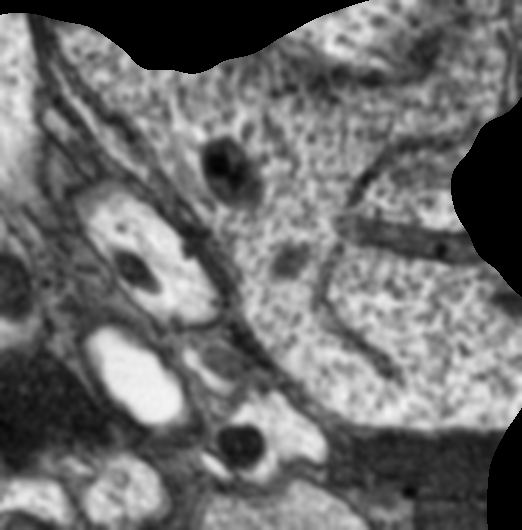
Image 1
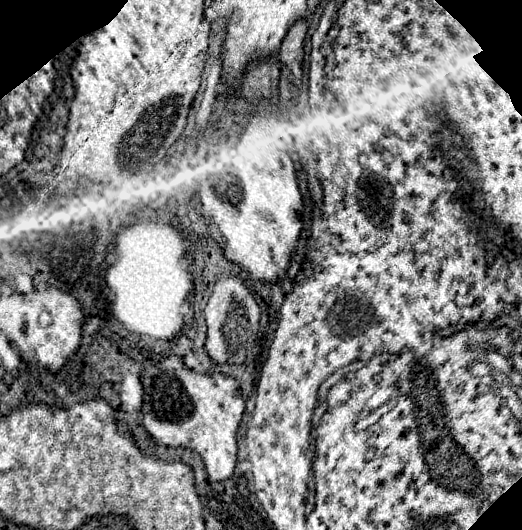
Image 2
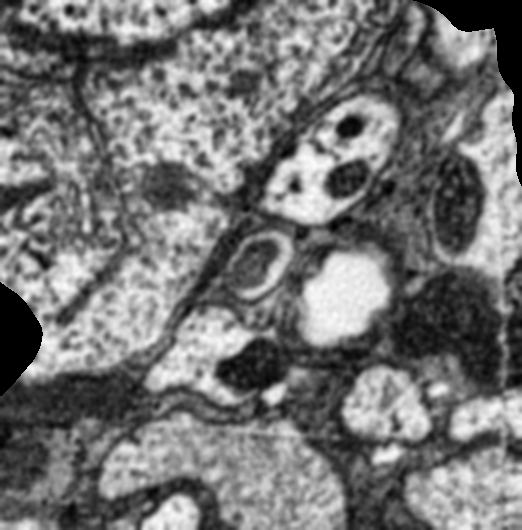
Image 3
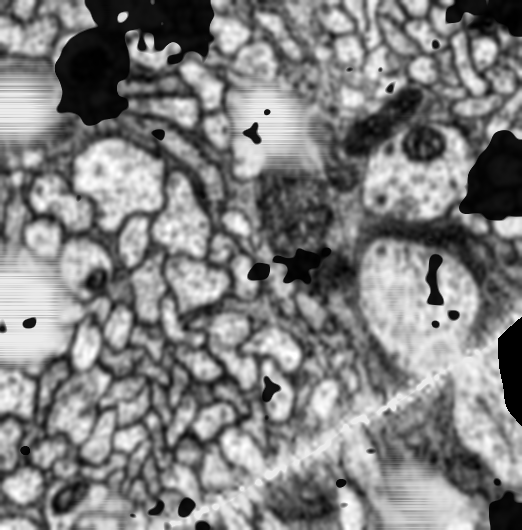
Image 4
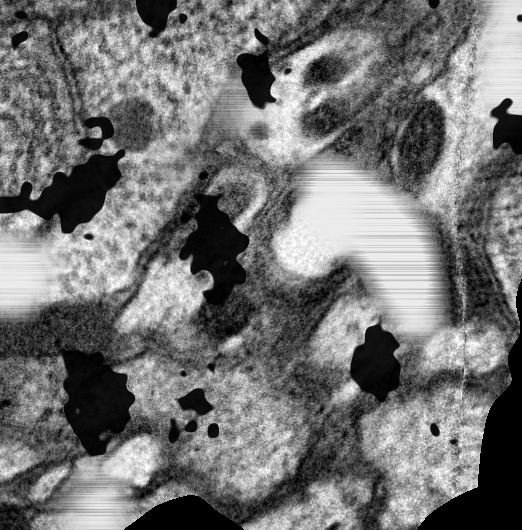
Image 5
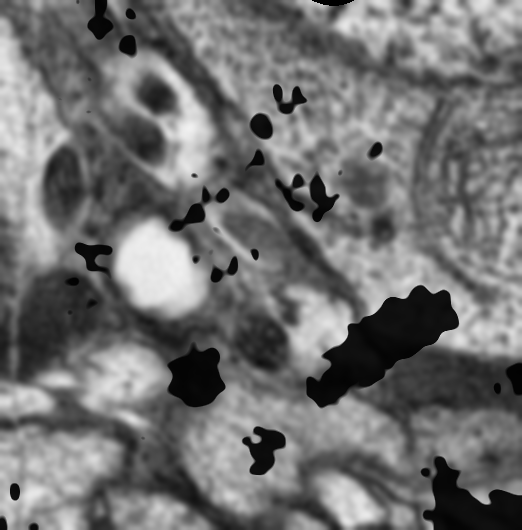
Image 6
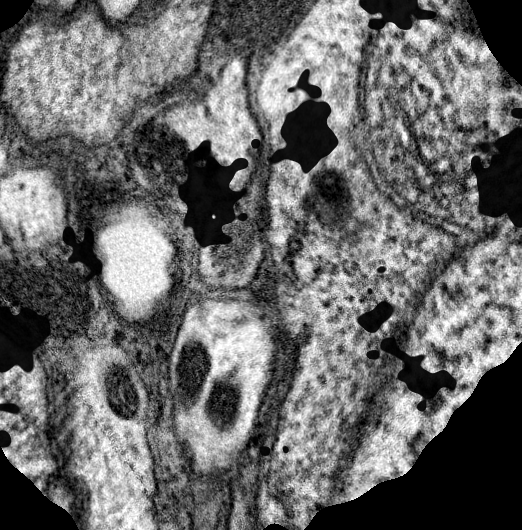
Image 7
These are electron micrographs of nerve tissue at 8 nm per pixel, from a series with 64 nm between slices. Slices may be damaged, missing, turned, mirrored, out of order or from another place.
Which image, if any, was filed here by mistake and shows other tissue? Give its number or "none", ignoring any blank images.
4

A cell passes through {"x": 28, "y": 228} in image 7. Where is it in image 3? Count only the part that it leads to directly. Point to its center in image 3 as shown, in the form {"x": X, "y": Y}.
{"x": 384, "y": 405}

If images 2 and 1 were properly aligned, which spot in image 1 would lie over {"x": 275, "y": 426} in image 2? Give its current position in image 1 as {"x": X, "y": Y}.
{"x": 312, "y": 363}

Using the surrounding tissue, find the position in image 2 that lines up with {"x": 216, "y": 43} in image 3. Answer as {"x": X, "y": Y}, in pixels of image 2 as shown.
{"x": 422, "y": 179}

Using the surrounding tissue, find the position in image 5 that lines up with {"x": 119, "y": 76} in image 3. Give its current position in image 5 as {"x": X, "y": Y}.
{"x": 93, "y": 12}

